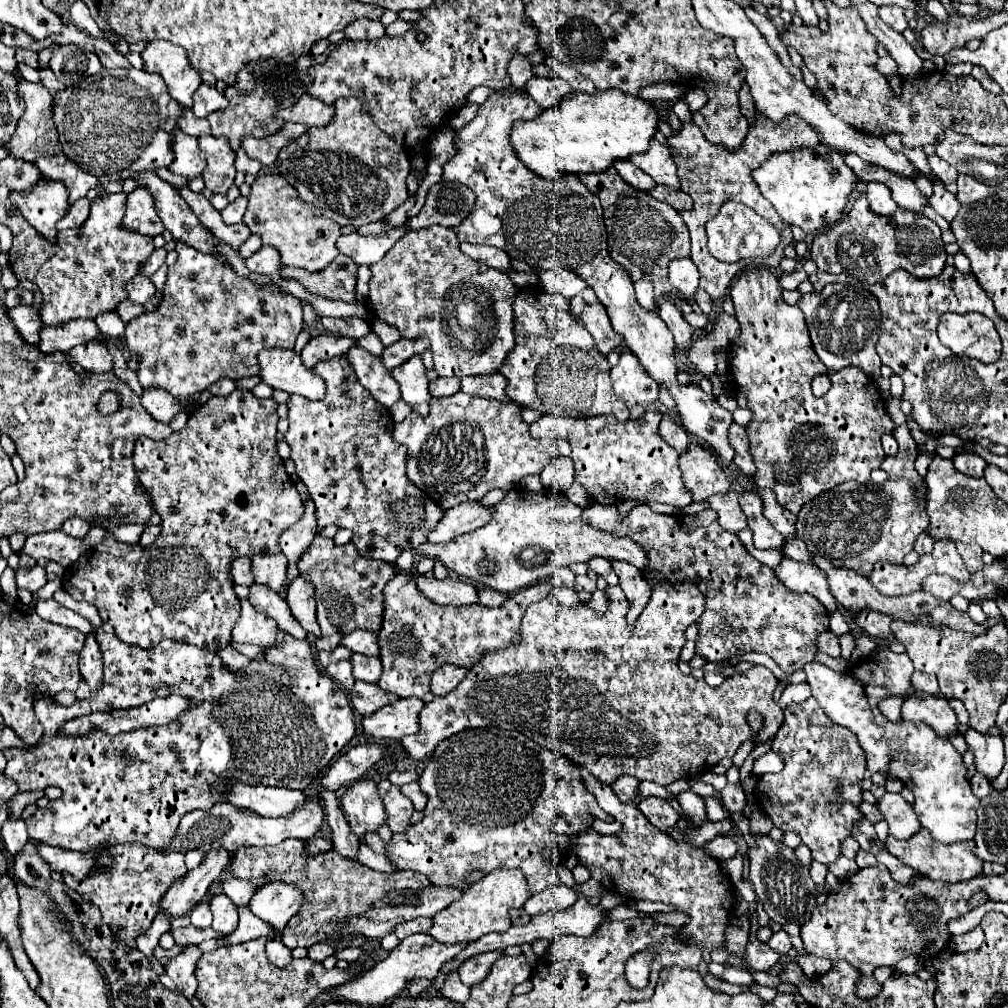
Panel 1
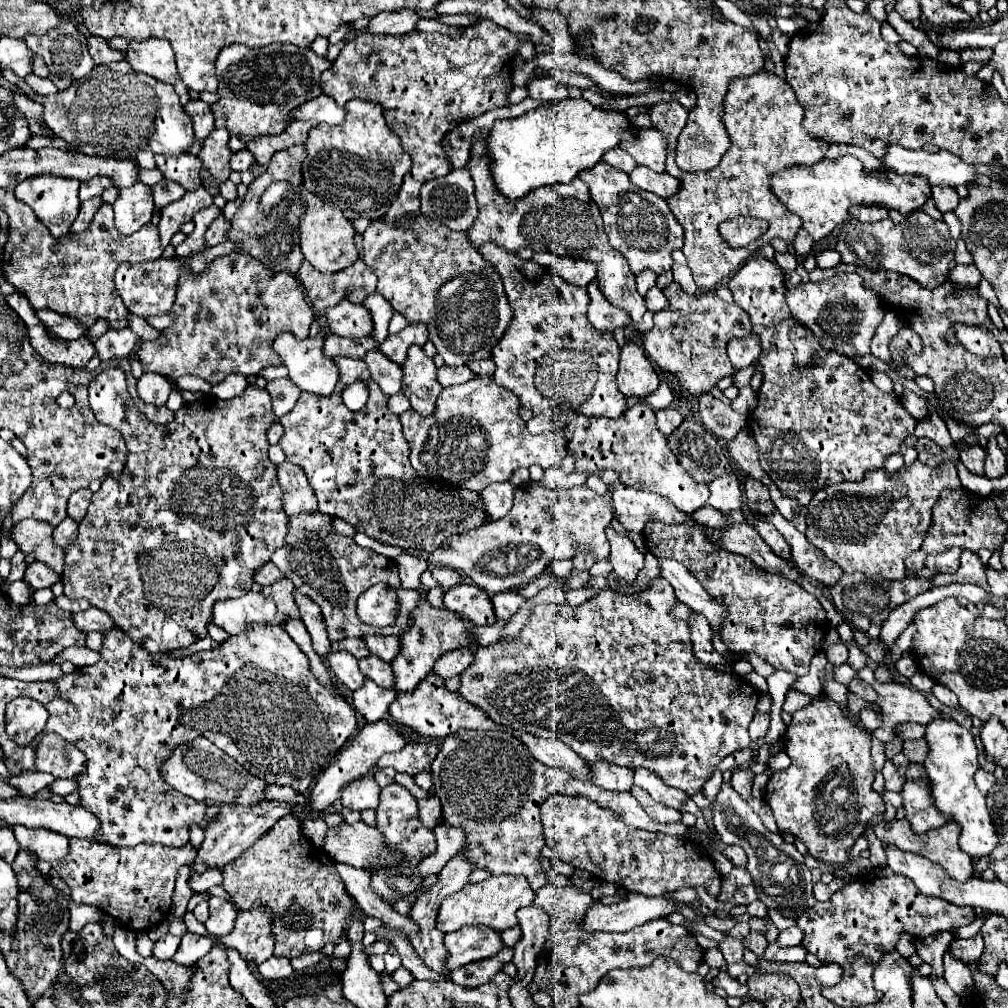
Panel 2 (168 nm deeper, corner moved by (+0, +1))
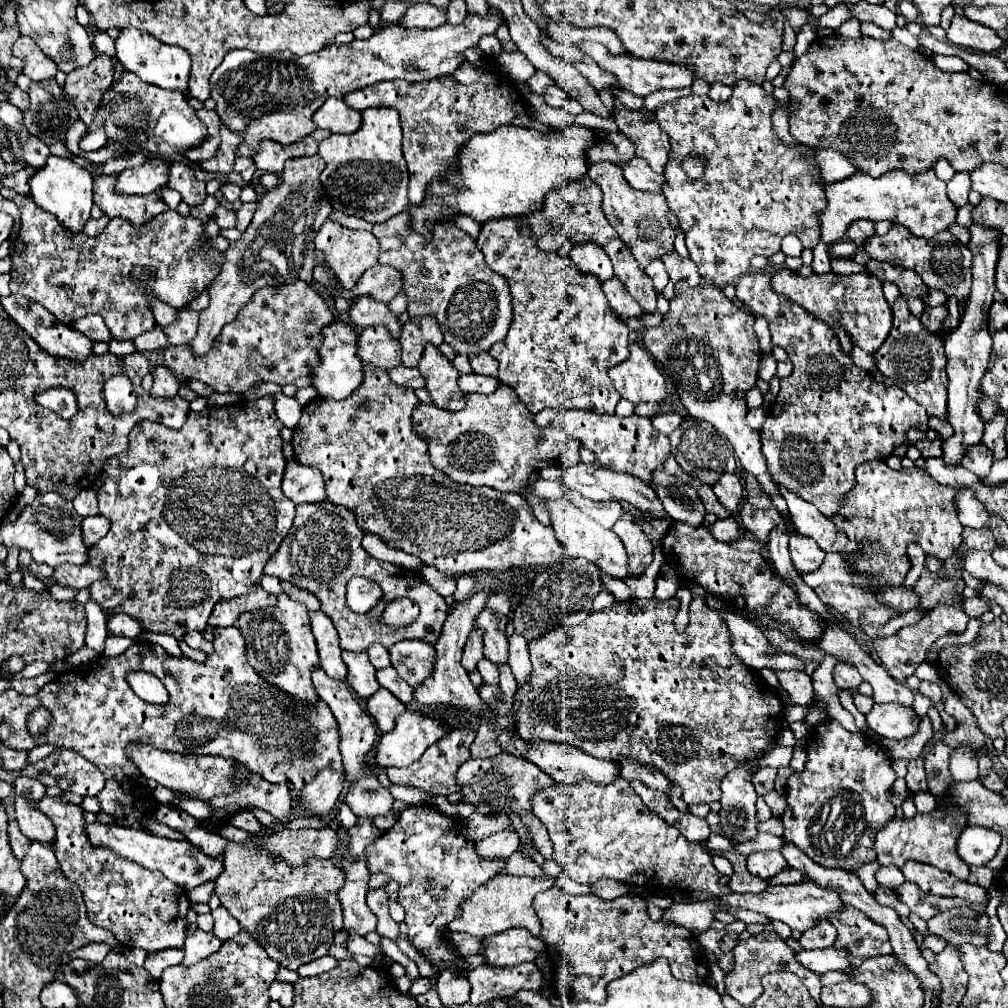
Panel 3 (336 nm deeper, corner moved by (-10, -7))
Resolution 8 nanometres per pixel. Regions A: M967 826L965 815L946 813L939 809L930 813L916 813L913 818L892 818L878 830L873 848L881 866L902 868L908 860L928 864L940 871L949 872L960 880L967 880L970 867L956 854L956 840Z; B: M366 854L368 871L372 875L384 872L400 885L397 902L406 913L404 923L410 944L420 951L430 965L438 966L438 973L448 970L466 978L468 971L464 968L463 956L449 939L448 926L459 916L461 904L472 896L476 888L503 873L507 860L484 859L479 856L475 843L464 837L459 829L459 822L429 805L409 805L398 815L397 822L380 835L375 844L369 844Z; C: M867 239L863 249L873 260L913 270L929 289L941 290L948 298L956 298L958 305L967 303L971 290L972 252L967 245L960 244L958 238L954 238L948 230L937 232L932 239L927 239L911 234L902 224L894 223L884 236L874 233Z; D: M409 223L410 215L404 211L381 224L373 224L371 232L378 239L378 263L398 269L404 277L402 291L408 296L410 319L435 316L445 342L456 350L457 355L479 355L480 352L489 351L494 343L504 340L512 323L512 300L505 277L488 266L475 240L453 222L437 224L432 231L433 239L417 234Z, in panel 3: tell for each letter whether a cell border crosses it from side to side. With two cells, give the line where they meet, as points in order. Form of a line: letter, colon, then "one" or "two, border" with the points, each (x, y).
A: one
B: one
C: one
D: one

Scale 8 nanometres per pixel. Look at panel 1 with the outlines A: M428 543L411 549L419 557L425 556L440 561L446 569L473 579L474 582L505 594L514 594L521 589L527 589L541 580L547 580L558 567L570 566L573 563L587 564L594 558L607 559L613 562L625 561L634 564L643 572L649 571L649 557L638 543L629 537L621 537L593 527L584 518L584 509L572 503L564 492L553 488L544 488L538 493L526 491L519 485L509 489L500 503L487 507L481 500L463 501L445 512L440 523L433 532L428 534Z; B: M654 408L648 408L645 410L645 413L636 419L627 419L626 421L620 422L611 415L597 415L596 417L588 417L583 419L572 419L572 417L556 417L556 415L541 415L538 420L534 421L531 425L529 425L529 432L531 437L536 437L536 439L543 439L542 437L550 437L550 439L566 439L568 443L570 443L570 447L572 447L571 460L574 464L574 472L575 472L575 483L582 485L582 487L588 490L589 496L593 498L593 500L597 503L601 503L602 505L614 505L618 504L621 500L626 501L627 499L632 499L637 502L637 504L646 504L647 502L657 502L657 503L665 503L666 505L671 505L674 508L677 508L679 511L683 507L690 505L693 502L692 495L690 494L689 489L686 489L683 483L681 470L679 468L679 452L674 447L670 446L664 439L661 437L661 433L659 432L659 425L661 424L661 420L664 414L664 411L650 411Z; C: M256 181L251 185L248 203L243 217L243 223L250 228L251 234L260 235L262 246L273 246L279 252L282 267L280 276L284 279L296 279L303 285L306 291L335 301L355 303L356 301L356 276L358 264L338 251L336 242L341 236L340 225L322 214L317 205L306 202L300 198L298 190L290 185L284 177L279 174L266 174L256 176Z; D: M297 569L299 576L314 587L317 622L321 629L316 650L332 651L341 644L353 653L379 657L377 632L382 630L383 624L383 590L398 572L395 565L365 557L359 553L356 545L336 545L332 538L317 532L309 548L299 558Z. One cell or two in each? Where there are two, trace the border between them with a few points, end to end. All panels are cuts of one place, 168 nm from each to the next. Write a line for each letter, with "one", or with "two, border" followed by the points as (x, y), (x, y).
A: two, border (495, 507), (491, 518), (482, 526), (458, 534), (450, 540), (428, 542)
B: one
C: two, border (341, 254), (338, 254), (322, 270), (310, 271), (299, 266), (283, 266)
D: two, border (376, 632), (366, 631), (362, 628), (354, 629), (340, 641), (341, 643)

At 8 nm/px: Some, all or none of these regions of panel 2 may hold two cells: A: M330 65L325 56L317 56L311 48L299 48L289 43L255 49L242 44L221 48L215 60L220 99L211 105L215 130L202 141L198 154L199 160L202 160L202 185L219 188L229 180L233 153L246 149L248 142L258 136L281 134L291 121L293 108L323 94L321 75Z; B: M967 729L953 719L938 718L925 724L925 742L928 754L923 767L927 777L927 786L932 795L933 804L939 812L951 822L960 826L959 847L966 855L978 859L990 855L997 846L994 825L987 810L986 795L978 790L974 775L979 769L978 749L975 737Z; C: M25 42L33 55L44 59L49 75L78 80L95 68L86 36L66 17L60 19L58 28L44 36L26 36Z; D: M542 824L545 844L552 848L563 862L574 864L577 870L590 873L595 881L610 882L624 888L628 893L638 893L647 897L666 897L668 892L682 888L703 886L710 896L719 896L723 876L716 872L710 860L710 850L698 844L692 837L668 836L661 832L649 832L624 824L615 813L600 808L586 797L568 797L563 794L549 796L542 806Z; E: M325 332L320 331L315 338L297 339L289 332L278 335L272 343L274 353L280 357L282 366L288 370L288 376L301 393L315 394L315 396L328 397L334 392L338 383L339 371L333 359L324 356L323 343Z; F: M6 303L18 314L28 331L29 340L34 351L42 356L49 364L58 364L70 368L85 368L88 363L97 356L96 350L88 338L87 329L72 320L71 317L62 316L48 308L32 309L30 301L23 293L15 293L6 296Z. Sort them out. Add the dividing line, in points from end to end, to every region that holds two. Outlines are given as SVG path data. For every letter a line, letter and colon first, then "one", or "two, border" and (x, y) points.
A: two, border (215, 129), (222, 127), (228, 133), (227, 145), (233, 152)
B: one
C: one
D: one
E: one
F: two, border (34, 309), (34, 314), (44, 325), (45, 330), (55, 339), (76, 339), (86, 334)

